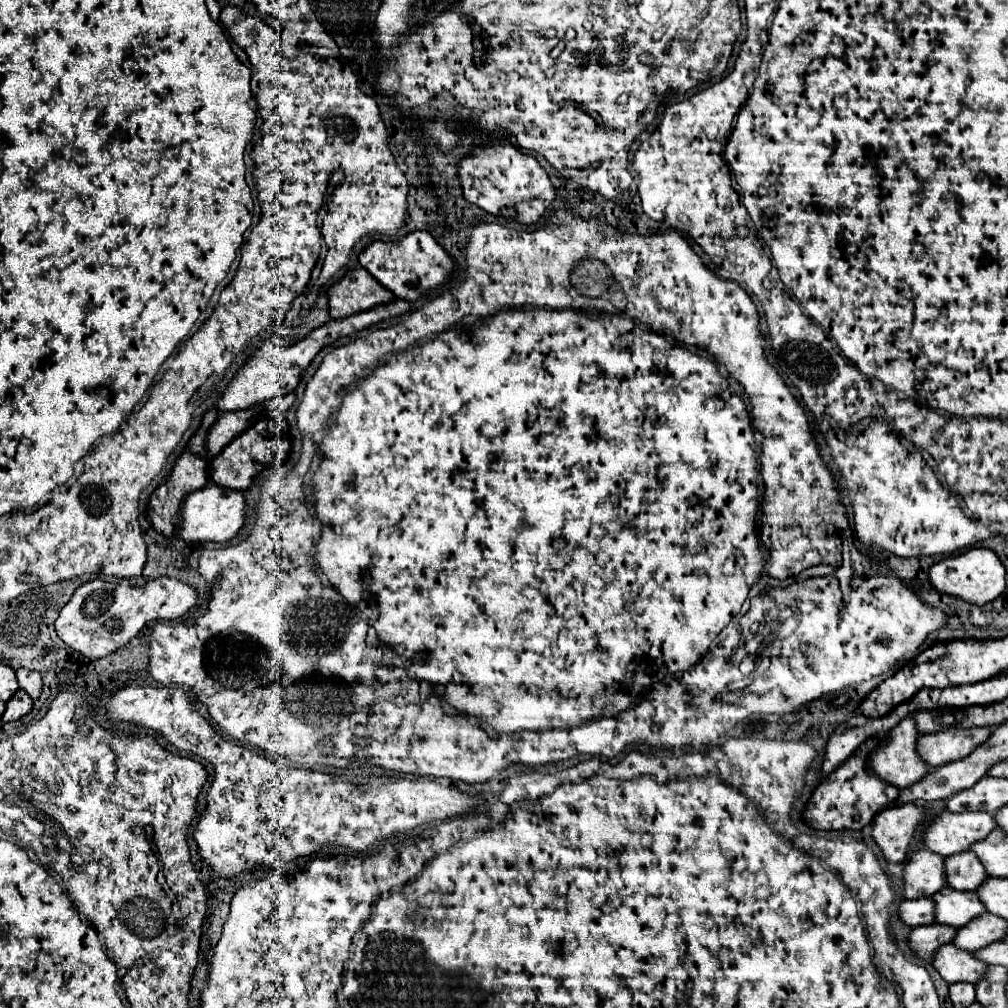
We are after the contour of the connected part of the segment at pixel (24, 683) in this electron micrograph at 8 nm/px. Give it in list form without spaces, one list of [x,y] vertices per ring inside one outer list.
[[[18,669],[18,671],[16,671],[16,677],[18,677],[20,687],[22,687],[32,699],[38,699],[38,695],[40,695],[40,691],[42,691],[42,677],[40,677],[40,673],[28,671],[28,669]]]

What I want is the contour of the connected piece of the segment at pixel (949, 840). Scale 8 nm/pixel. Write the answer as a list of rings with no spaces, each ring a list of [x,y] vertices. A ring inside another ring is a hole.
[[[944,811],[930,821],[924,843],[930,851],[950,857],[954,853],[968,851],[974,843],[988,837],[998,827],[990,813],[952,813]]]

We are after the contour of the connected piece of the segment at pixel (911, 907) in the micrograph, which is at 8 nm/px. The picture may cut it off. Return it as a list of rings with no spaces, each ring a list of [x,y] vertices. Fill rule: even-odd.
[[[930,897],[906,899],[898,907],[898,915],[906,925],[920,927],[920,925],[932,925],[934,923],[934,909],[936,909],[936,903]]]

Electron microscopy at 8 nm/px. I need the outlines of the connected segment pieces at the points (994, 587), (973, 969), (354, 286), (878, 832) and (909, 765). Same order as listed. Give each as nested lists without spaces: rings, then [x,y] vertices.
[[[970,549],[962,555],[946,557],[944,561],[934,563],[928,571],[928,579],[938,593],[952,595],[952,597],[964,599],[964,601],[974,603],[974,605],[986,605],[988,601],[996,599],[1006,589],[1004,573],[1006,573],[1004,565],[1000,563],[1000,559],[996,557],[994,551],[990,551],[990,549]]]
[[[942,945],[932,965],[950,985],[960,981],[978,983],[988,973],[988,965],[984,961],[980,961],[978,957],[974,957],[974,953],[968,953],[966,949],[958,949],[956,945]]]
[[[364,267],[350,269],[342,281],[330,287],[330,315],[332,319],[344,319],[360,311],[368,311],[376,305],[392,303],[396,297],[384,285],[380,285]]]
[[[916,803],[894,805],[878,813],[878,819],[872,823],[872,837],[880,845],[884,857],[890,863],[904,863],[914,839],[916,827],[926,819],[926,811]]]
[[[904,717],[892,731],[890,741],[874,753],[874,773],[898,789],[906,789],[922,781],[928,773],[928,763],[918,755],[918,733],[912,717]]]

